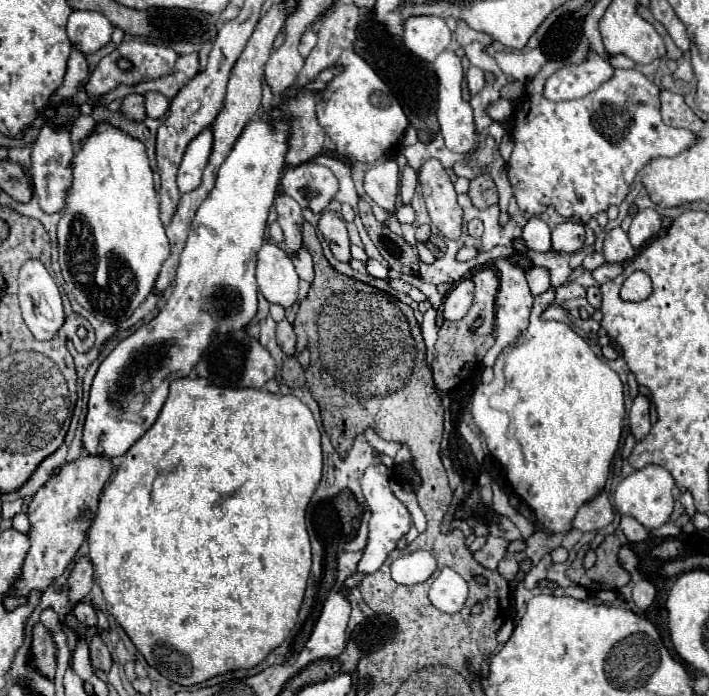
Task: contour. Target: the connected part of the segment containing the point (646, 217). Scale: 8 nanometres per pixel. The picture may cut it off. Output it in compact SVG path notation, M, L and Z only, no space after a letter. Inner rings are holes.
M645 209L637 213L629 227L629 239L635 249L641 249L649 239L653 239L661 229L661 215L655 209Z

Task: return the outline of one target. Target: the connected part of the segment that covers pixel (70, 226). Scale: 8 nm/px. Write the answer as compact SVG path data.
M99 123L73 159L73 187L67 195L67 207L59 221L59 265L67 287L77 303L99 321L121 323L151 293L163 261L171 253L165 227L159 221L159 199L155 193L153 171L145 145L109 123Z

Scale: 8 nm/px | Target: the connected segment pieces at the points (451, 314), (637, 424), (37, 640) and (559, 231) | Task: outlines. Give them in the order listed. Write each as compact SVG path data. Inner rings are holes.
M465 277L445 295L445 301L443 301L445 319L461 319L461 317L465 317L465 313L471 307L471 301L473 301L473 289L475 289L473 279Z
M637 395L633 399L633 407L629 411L629 427L637 441L641 441L649 433L651 423L649 423L649 399L647 397Z
M35 625L31 653L33 653L33 665L43 675L53 679L55 677L55 653L57 653L57 649L55 649L55 643L53 643L47 627Z
M565 221L557 225L551 233L553 237L553 251L559 253L575 253L583 247L585 241L585 223L581 221Z

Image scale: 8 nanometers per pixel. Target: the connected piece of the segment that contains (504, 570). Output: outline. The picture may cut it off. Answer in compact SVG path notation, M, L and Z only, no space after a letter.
M501 559L499 561L499 567L497 567L497 571L507 579L507 581L511 581L511 579L515 579L515 575L517 575L517 561L515 559Z

